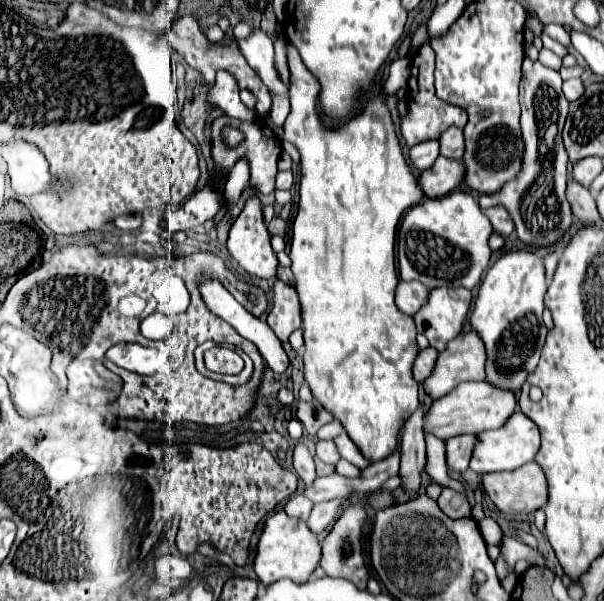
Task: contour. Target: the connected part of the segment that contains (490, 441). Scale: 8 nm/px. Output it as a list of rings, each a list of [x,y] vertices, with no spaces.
[[[521,411],[515,413],[513,419],[509,419],[501,429],[491,429],[481,433],[481,441],[477,443],[477,449],[473,451],[469,467],[475,473],[493,473],[493,471],[513,471],[521,465],[535,461],[535,455],[541,447],[541,435],[537,425]]]

